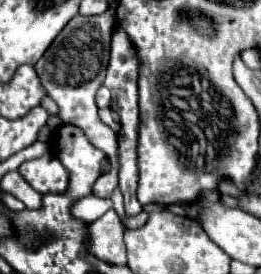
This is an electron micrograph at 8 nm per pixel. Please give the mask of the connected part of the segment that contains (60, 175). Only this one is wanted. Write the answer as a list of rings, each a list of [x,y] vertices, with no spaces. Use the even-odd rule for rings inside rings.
[[[45,153],[39,159],[27,161],[19,167],[19,171],[29,181],[29,185],[43,195],[67,191],[69,171],[65,171],[63,163],[55,153]]]

